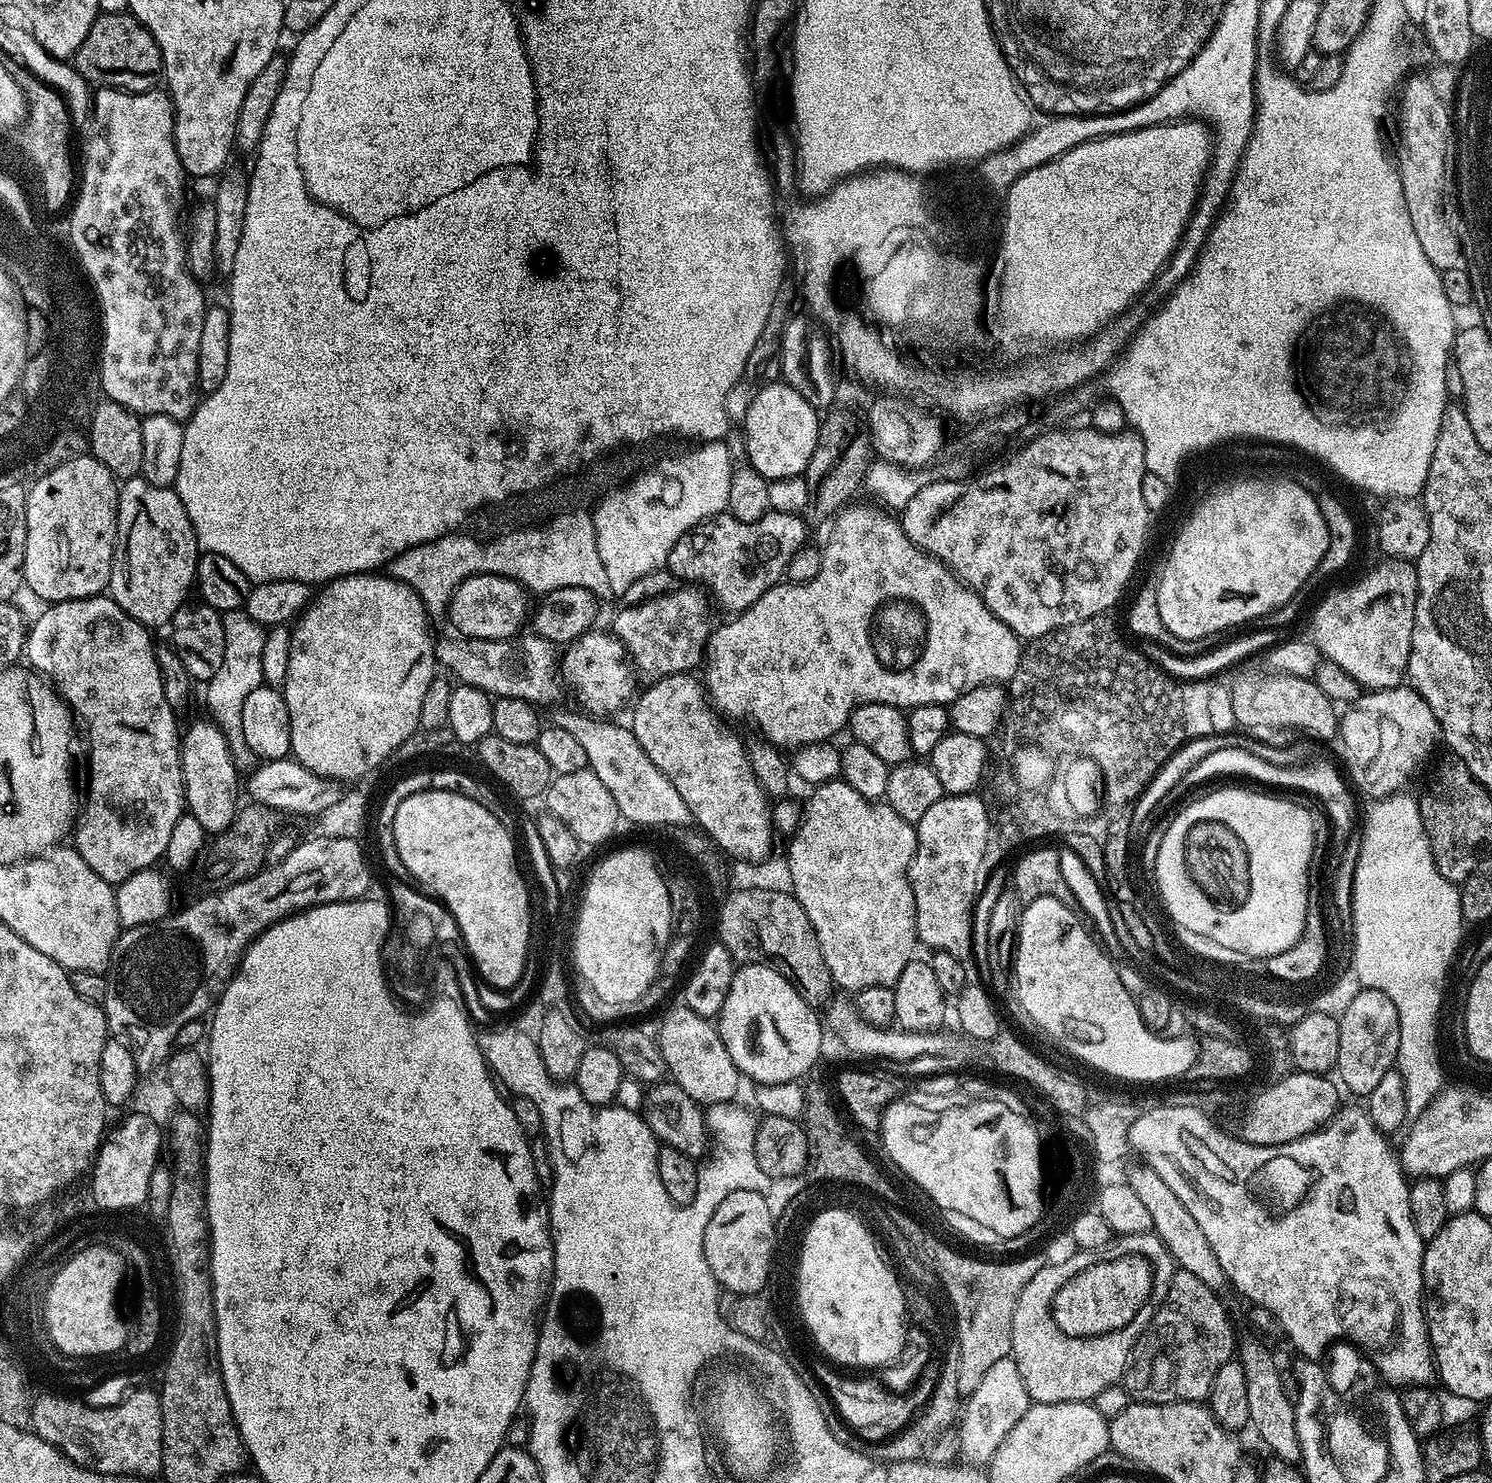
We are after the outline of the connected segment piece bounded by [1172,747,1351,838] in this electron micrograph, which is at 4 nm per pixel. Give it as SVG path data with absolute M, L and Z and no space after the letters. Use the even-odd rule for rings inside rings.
M1226 747L1223 750L1216 750L1209 757L1198 762L1193 770L1187 771L1186 776L1175 784L1172 790L1172 798L1181 801L1189 791L1199 785L1209 783L1210 779L1218 776L1244 776L1258 782L1269 780L1278 785L1298 790L1306 790L1312 794L1319 802L1321 809L1326 813L1331 827L1331 835L1338 838L1344 832L1344 823L1350 818L1350 790L1351 787L1344 779L1343 773L1339 772L1326 762L1310 764L1292 768L1291 765L1278 765L1275 761L1258 758L1257 755L1247 753L1237 747ZM1343 778L1343 780L1342 780ZM1350 789L1350 790L1349 790Z

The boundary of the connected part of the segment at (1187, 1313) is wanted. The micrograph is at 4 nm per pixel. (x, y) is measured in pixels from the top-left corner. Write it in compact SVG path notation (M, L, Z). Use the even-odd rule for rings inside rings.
M1178 1270L1172 1275L1164 1304L1156 1311L1155 1320L1137 1347L1130 1367L1124 1374L1122 1383L1133 1401L1142 1404L1173 1404L1183 1400L1207 1401L1218 1370L1222 1370L1222 1366L1226 1366L1226 1362L1233 1359L1238 1348L1238 1332L1232 1329L1232 1320L1224 1309L1224 1303L1214 1290L1210 1290L1210 1286L1206 1286L1206 1282L1194 1278L1194 1274Z

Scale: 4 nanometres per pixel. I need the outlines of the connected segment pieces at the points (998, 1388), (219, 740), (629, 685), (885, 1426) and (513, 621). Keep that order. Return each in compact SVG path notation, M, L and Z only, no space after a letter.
M1011 1358L1002 1362L994 1362L994 1366L990 1366L986 1378L982 1378L978 1390L974 1390L969 1404L963 1405L960 1428L964 1443L963 1451L967 1455L972 1455L976 1460L991 1461L998 1446L1006 1438L1006 1434L1010 1434L1010 1430L1014 1430L1014 1426L1022 1418L1022 1414L1026 1414L1028 1407L1030 1407L1028 1391L1022 1382L1022 1374L1018 1374L1018 1366L1015 1362Z
M205 718L194 721L188 729L185 727L180 741L180 757L187 811L201 823L205 833L215 834L228 828L238 811L236 795L242 792L242 776L240 780L236 773L237 761L220 725Z
M594 628L580 636L565 647L558 664L558 674L563 685L565 682L579 703L577 705L594 718L611 717L608 715L616 713L627 701L629 703L635 693L636 672L627 654L627 648L615 633L608 632Z
M935 1359L926 1362L924 1368L919 1369L920 1377L916 1380L913 1388L908 1388L905 1392L887 1392L880 1384L875 1384L872 1380L857 1380L852 1376L847 1379L837 1379L836 1376L826 1374L820 1385L828 1393L832 1400L836 1413L840 1419L865 1442L879 1442L888 1439L890 1436L901 1432L917 1412L923 1408L924 1404L934 1394L934 1390L940 1381L941 1365L936 1364Z
M478 574L466 578L456 587L448 603L446 620L447 623L450 622L456 627L453 629L461 636L473 636L474 638L486 638L487 640L511 640L523 629L520 628L523 624L525 627L526 617L530 612L530 604L528 608L527 598L529 599L525 589L521 588L517 580L511 580L505 576L495 576L494 574Z

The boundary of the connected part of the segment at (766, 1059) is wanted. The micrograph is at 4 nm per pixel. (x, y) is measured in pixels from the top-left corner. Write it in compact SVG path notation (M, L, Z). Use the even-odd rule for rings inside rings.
M740 964L718 1015L720 1037L734 1066L752 1082L799 1081L809 1075L807 1072L815 1066L824 1044L825 1029L816 1012L796 987L770 964Z

